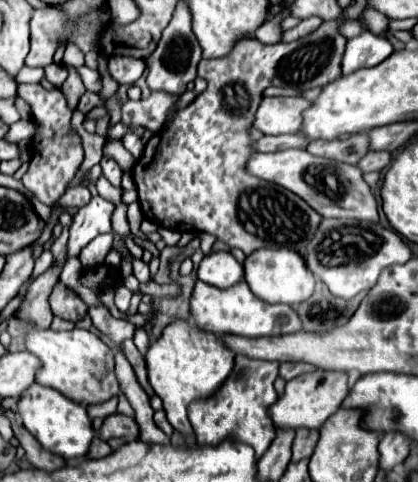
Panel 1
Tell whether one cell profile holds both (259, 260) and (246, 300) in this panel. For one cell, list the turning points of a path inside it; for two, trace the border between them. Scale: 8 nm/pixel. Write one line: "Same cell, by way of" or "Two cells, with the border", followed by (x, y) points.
Two cells, with the border (244, 279), (247, 281), (249, 288), (259, 298), (262, 298), (265, 302), (271, 304), (288, 304), (289, 306), (294, 307)

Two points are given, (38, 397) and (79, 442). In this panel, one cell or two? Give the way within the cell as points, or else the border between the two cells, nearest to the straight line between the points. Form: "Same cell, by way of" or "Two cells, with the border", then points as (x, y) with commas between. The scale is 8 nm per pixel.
Same cell, by way of (59, 420)

